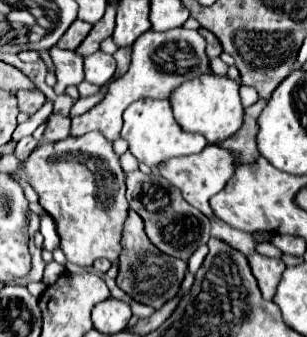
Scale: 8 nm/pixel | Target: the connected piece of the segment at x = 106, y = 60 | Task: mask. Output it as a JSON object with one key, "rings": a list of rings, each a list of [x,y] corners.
{"rings":[[[95,52],[85,58],[85,80],[103,86],[113,78],[113,72],[115,72],[113,56],[105,52]]]}

